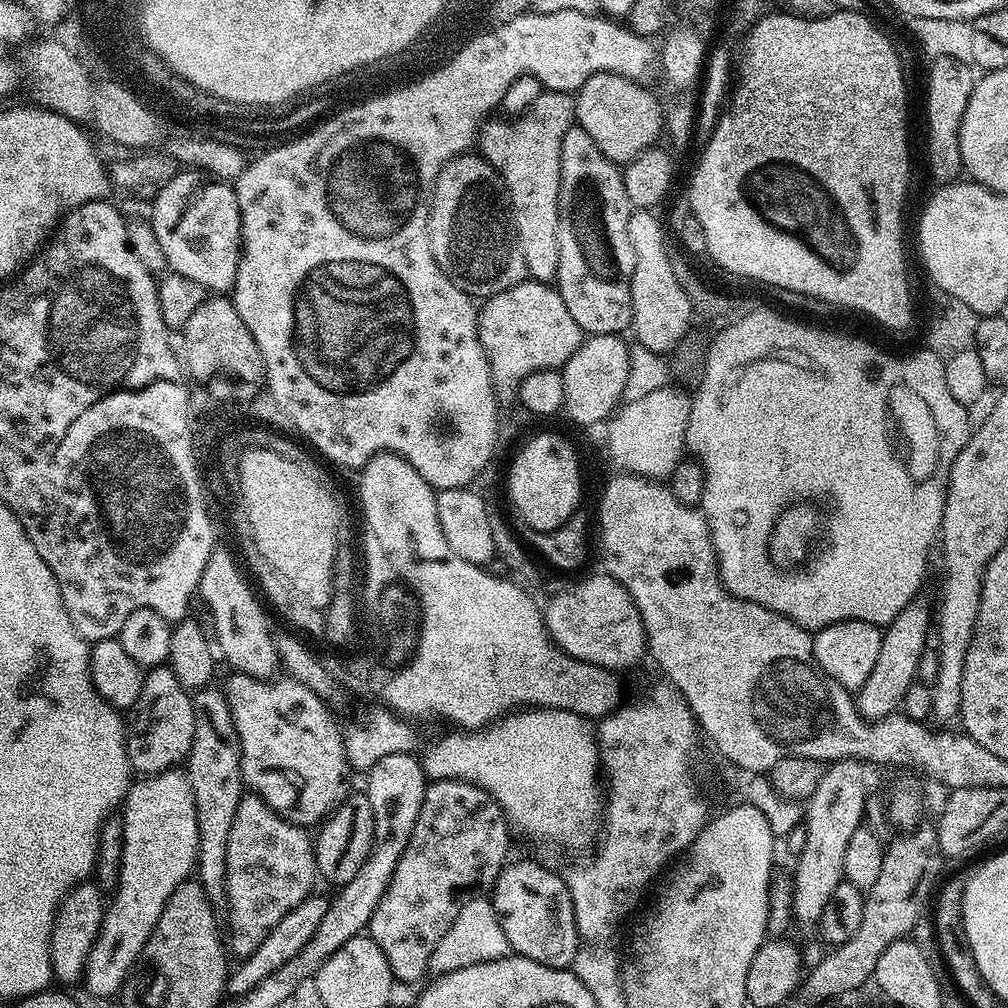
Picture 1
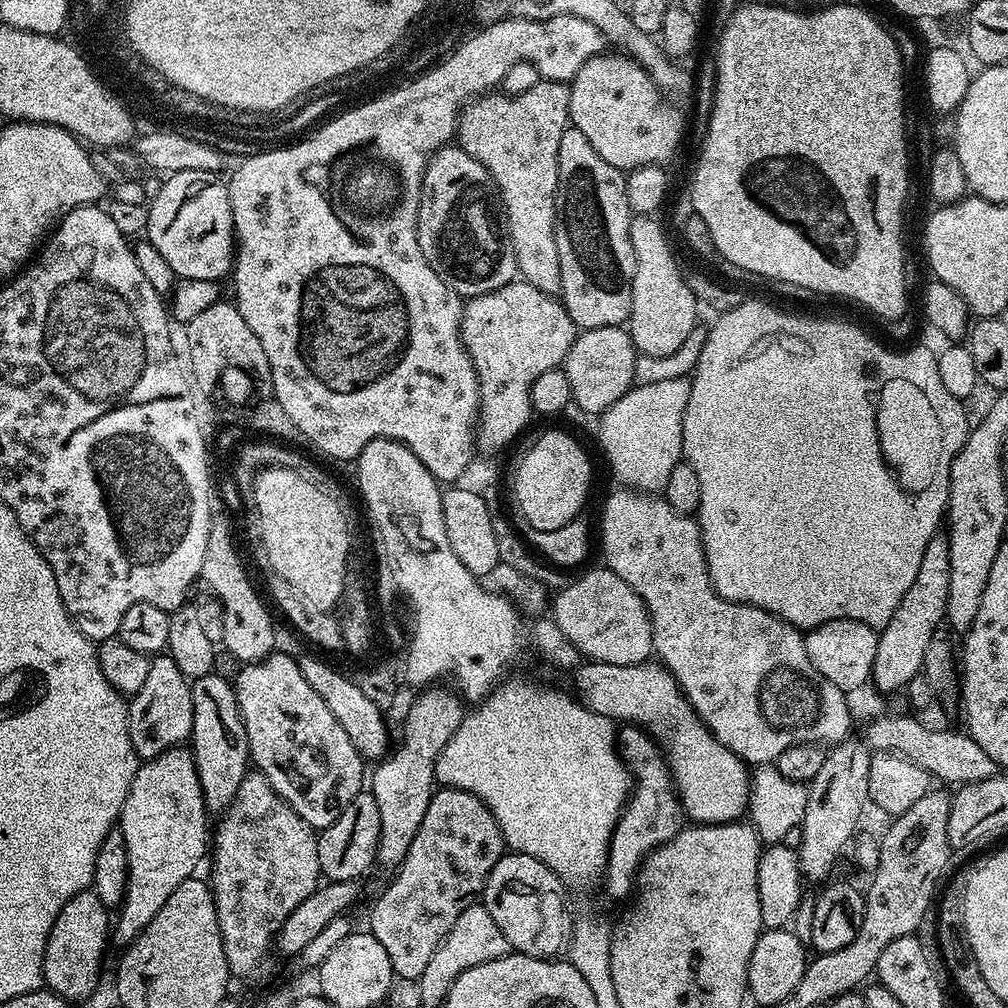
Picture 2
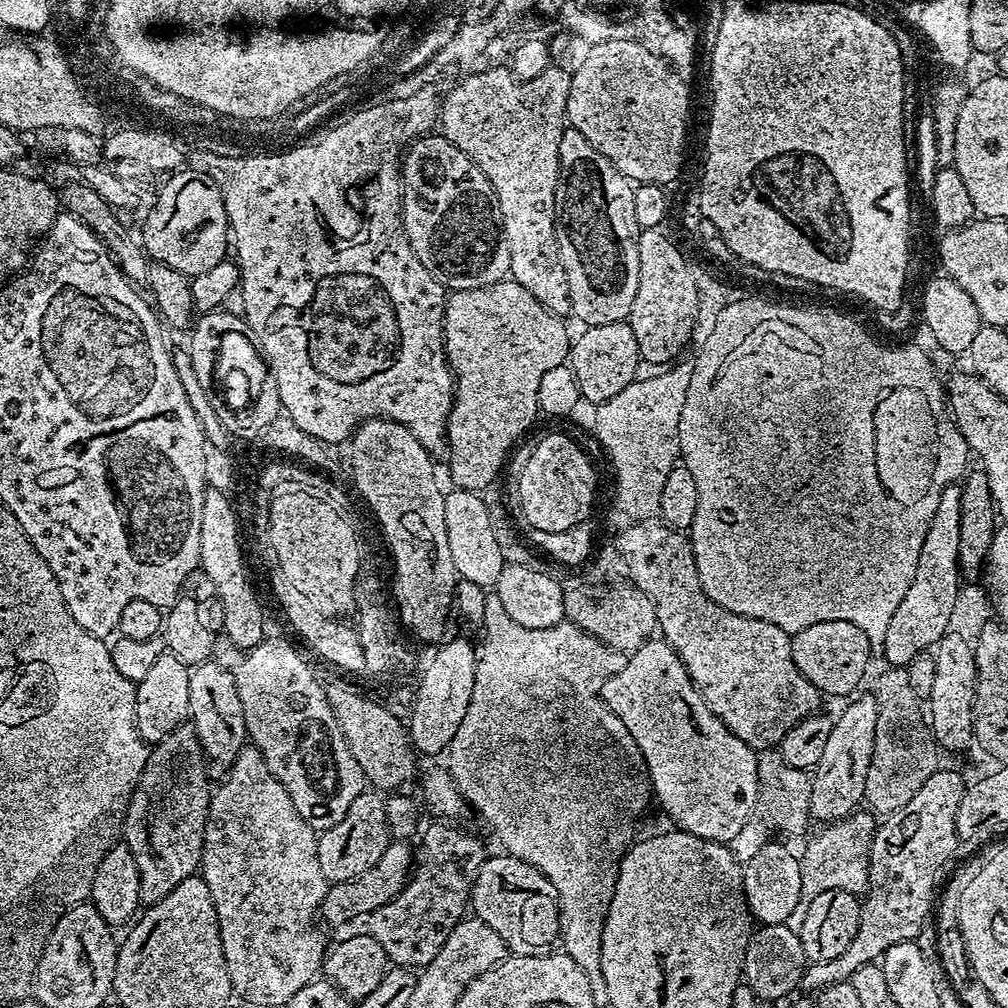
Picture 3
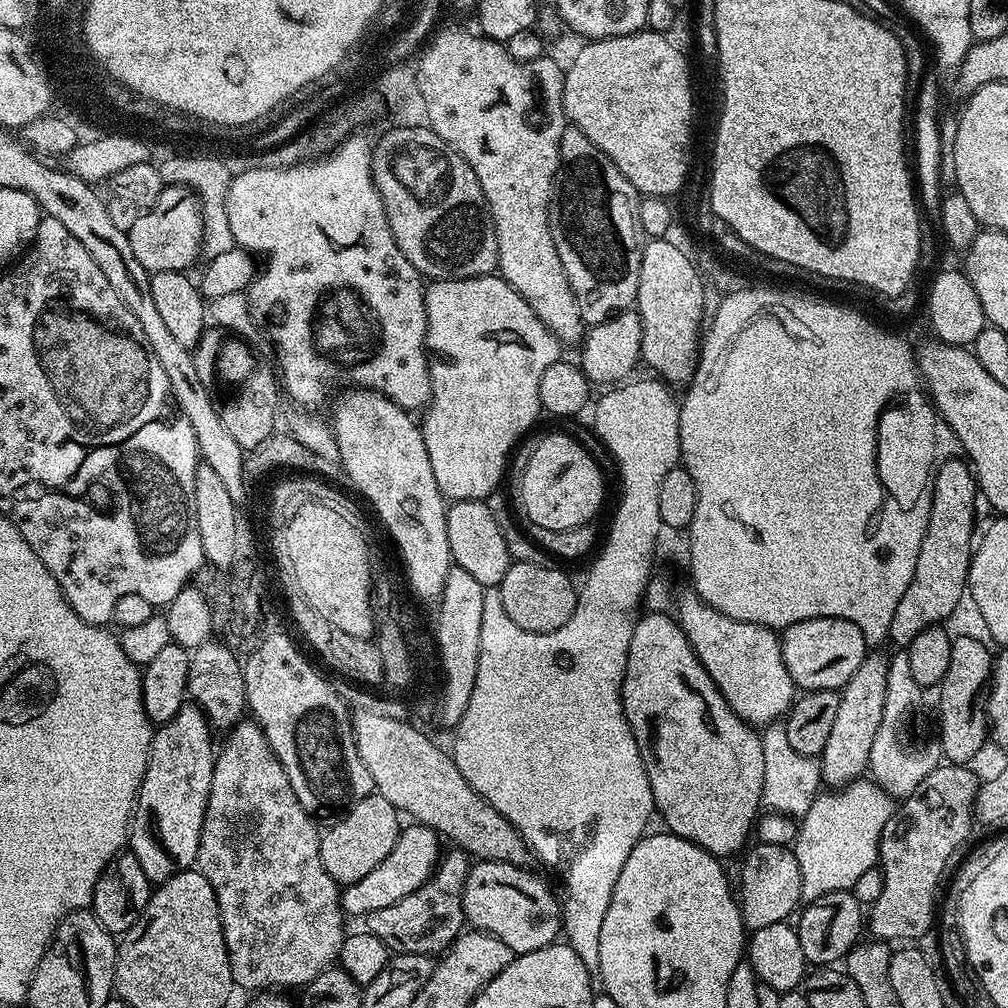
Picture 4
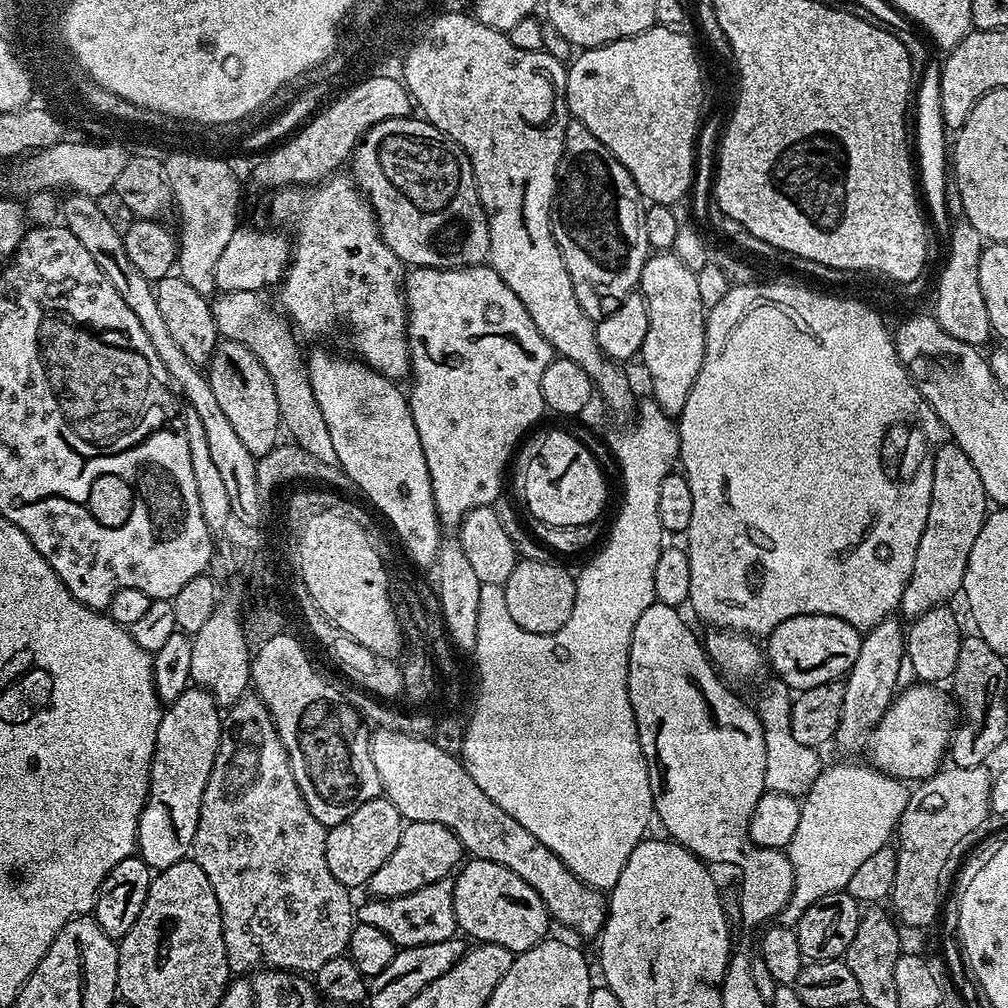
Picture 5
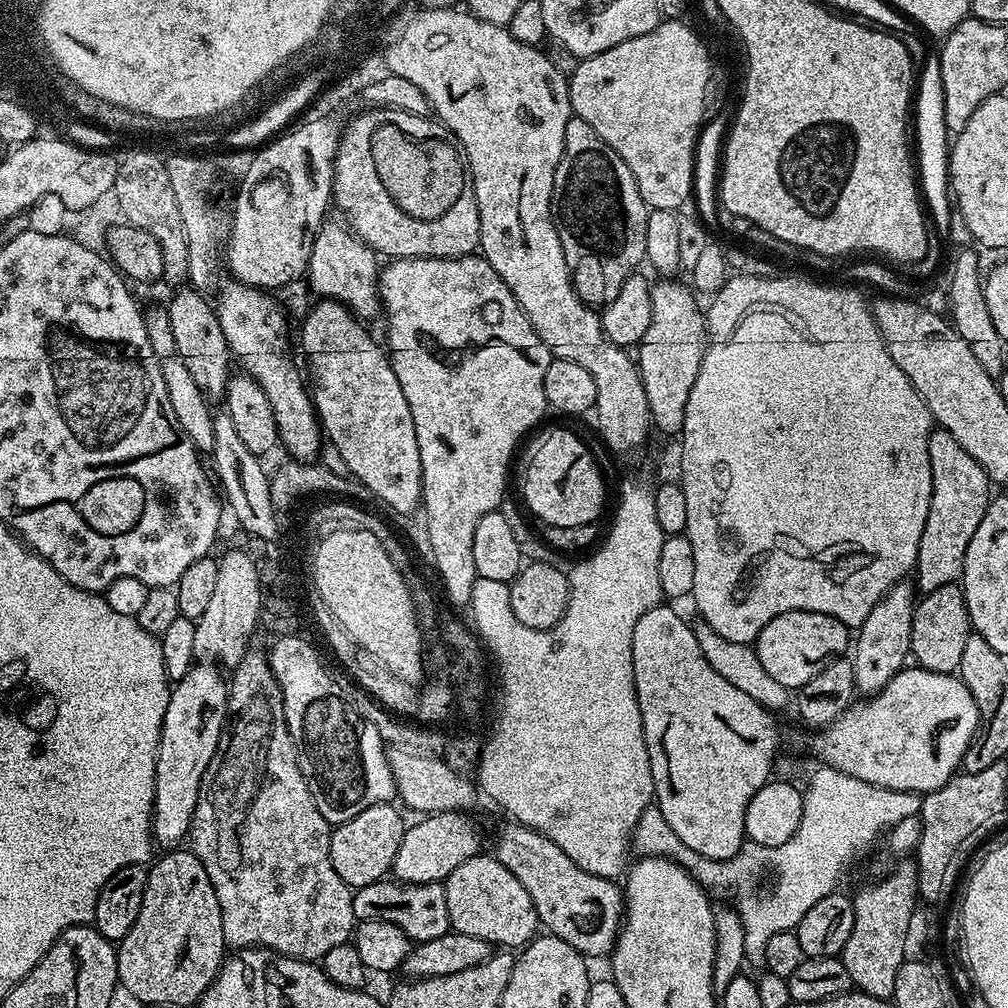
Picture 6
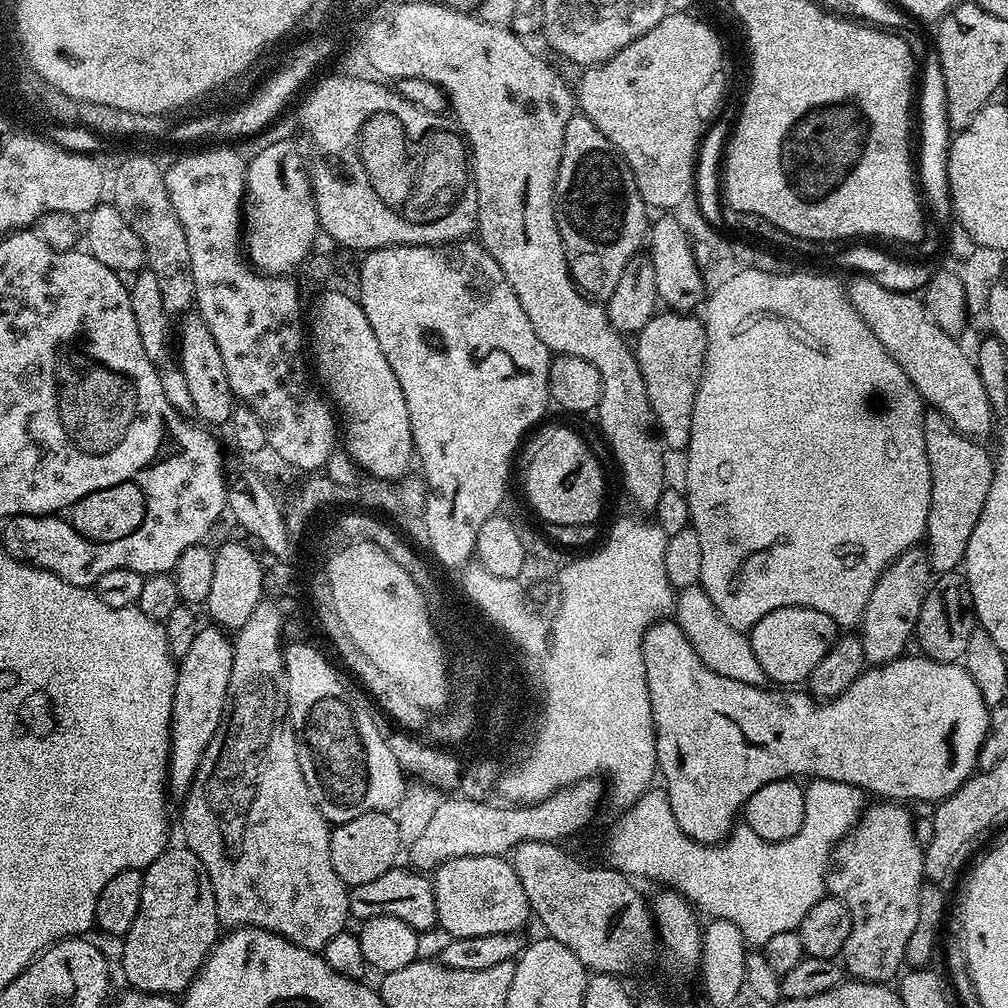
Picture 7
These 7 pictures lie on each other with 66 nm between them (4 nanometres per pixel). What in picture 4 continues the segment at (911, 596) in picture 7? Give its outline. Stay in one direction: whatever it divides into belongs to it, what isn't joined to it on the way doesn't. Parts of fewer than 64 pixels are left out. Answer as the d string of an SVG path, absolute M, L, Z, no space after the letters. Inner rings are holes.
M865 656L862 666L854 670L854 678L850 678L850 682L845 684L840 692L838 718L834 718L826 750L818 758L821 781L829 789L839 790L853 780L861 779L869 771L870 750L882 722L886 701L887 668L888 660L884 656Z

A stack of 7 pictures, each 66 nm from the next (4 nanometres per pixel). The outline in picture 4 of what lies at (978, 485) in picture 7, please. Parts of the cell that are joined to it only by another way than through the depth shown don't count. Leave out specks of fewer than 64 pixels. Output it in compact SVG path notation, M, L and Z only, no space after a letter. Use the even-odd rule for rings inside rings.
M953 458L943 461L935 469L932 478L932 501L930 502L930 518L926 522L926 534L921 540L921 546L918 550L918 562L914 562L914 578L910 578L910 586L906 586L906 594L902 594L902 602L898 602L898 610L894 610L894 622L890 622L888 627L888 640L896 643L896 646L906 646L914 638L918 638L918 634L922 634L922 630L939 625L940 620L944 620L956 607L960 604L960 599L965 599L966 589L968 587L968 567L972 561L972 553L974 551L974 536L972 540L972 531L976 528L976 496L978 500L978 481L976 473L970 467L969 461L964 458Z

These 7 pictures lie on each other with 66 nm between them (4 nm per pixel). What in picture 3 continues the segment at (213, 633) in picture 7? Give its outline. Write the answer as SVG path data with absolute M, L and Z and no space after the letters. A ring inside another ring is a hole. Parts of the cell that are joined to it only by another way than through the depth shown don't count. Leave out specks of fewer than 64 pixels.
M181 726L166 734L162 742L151 745L148 761L140 775L138 786L130 798L130 806L124 813L122 840L130 846L134 854L134 862L138 862L140 871L140 903L147 906L156 904L178 882L197 875L202 846L204 845L204 827L210 799L210 773L202 746L196 737L196 731L191 726Z

